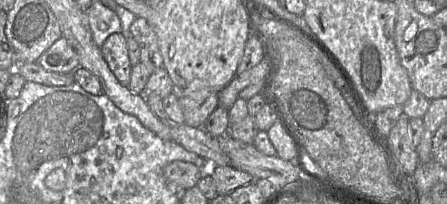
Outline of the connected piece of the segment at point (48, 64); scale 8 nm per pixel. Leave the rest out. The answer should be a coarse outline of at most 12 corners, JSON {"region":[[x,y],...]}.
{"region":[[64,36],[37,62],[45,70],[73,73],[78,55]]}

